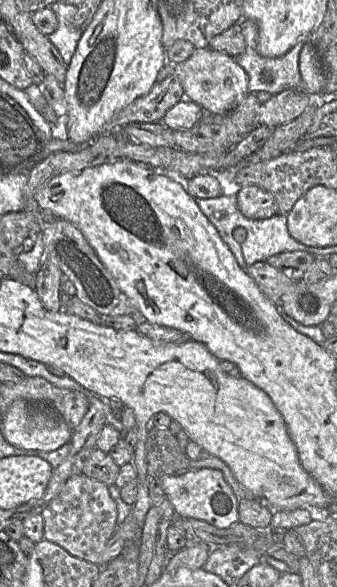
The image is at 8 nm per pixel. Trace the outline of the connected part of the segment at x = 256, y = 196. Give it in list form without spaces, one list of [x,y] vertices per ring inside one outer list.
[[[257,185],[234,188],[240,212],[249,219],[266,219],[278,214],[273,195]]]

